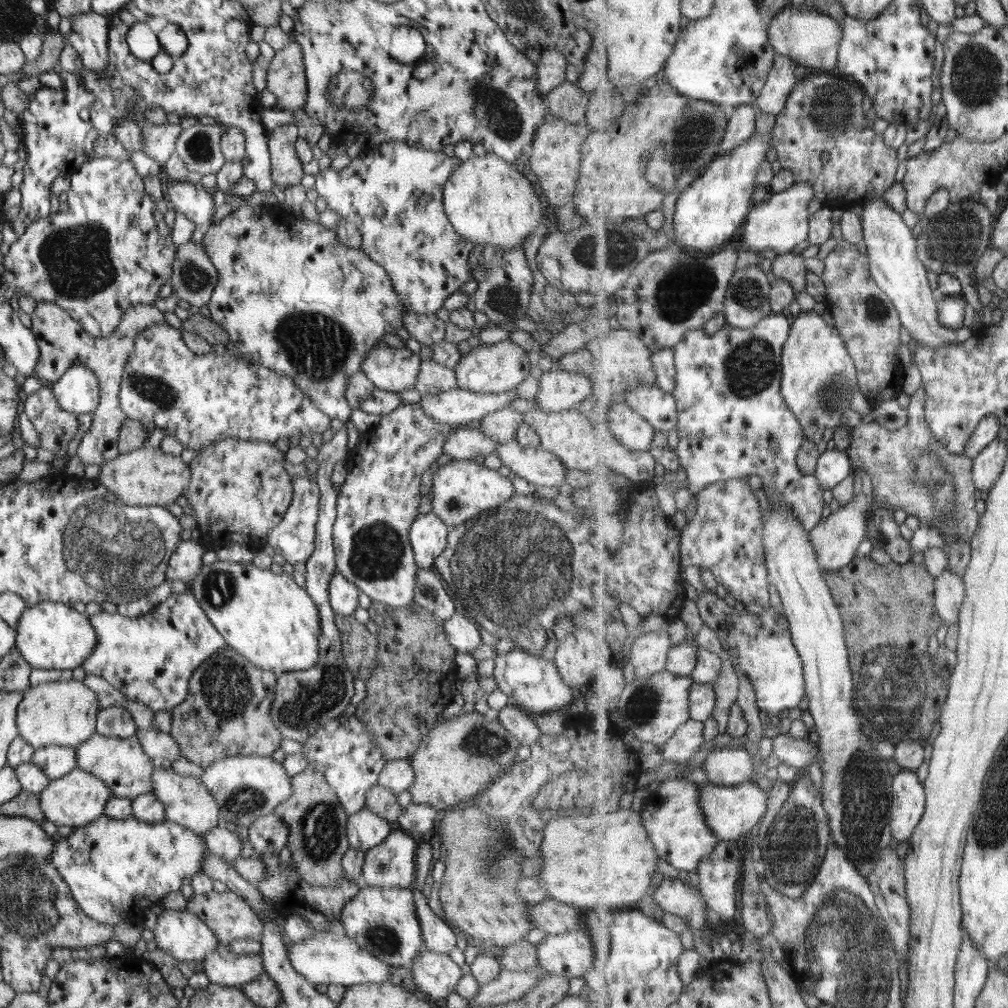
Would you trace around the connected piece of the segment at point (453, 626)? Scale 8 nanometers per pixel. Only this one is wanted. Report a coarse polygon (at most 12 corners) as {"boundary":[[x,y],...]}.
{"boundary":[[462,614],[445,620],[445,633],[458,653],[483,642],[480,627]]}

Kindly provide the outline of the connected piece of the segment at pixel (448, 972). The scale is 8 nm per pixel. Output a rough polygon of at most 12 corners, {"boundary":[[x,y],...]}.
{"boundary":[[425,948],[410,966],[418,996],[446,999],[463,976],[448,953]]}

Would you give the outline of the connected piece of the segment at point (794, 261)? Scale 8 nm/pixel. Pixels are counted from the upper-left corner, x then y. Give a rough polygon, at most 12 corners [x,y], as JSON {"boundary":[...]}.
{"boundary":[[800,250],[778,254],[773,276],[806,291],[810,268]]}

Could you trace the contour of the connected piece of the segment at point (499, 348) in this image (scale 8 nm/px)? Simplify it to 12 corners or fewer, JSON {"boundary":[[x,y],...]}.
{"boundary":[[508,338],[461,357],[458,388],[495,394],[531,376],[528,351]]}

